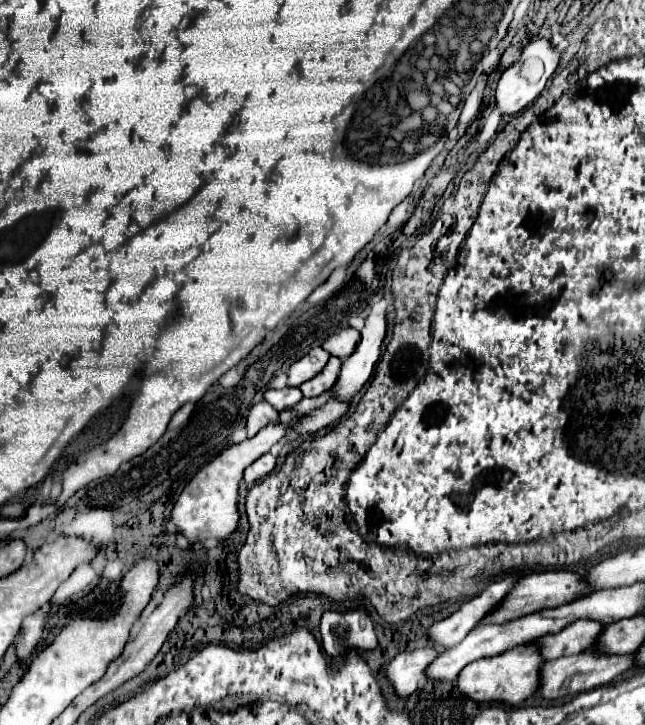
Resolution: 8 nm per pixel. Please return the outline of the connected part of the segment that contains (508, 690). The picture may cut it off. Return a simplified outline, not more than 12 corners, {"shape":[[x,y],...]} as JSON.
{"shape":[[535,647],[469,663],[455,689],[519,705],[539,683]]}

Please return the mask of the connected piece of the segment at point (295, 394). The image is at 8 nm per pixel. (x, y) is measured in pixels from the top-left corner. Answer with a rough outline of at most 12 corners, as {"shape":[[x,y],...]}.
{"shape":[[299,387],[269,389],[265,401],[277,411],[303,399]]}

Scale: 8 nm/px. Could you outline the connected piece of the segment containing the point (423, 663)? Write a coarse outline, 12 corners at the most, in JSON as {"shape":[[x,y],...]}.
{"shape":[[435,649],[399,653],[385,667],[397,697],[407,699],[425,679]]}

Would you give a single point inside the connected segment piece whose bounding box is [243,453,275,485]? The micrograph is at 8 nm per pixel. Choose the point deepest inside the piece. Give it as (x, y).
(265, 463)

